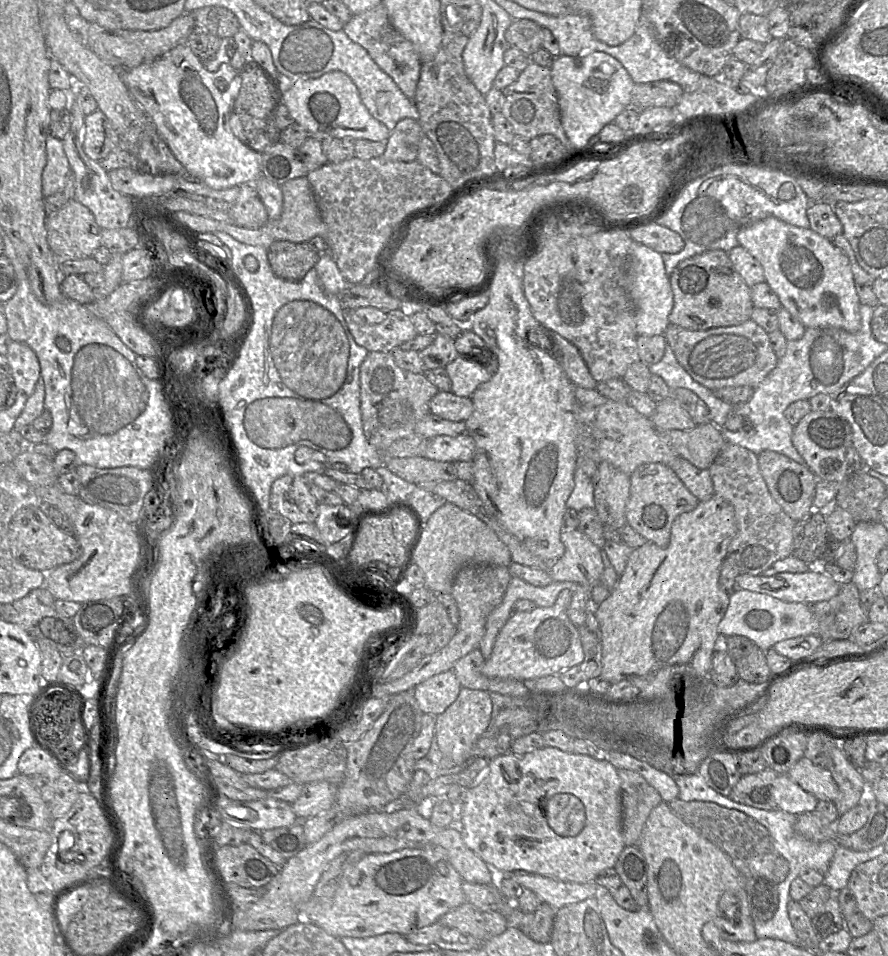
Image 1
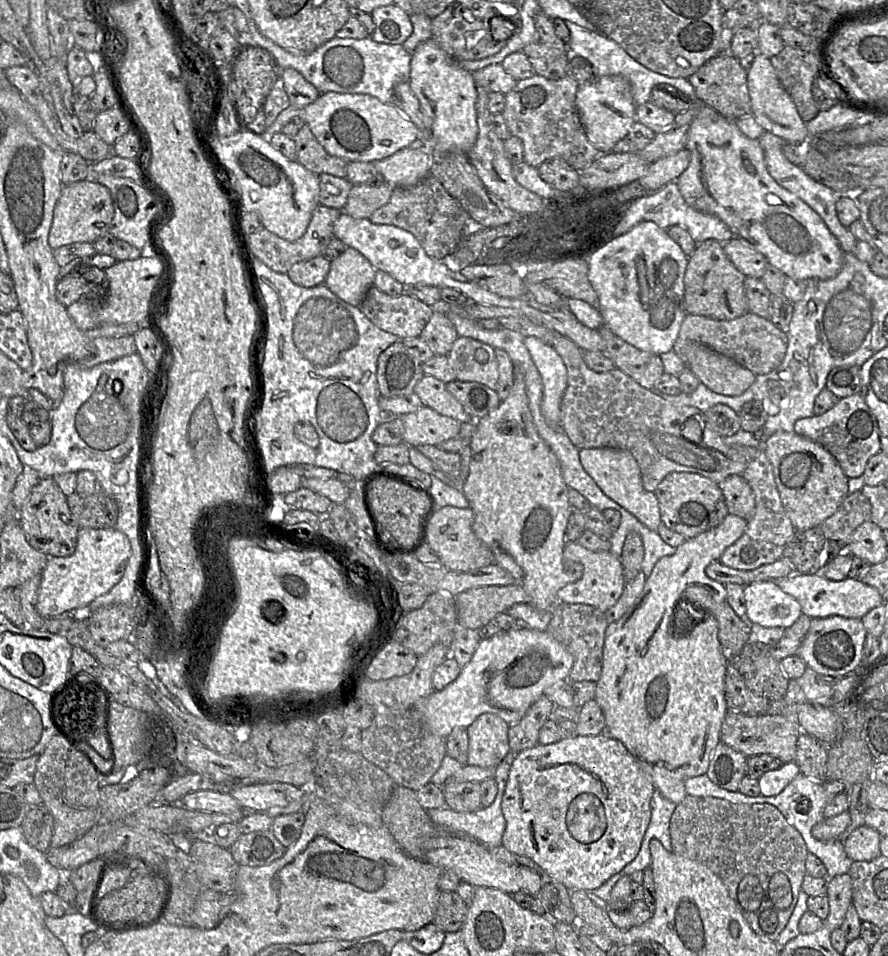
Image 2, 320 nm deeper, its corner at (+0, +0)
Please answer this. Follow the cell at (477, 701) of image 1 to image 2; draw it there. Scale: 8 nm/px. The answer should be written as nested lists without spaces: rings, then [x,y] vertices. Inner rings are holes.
[[[483,713],[469,725],[468,758],[464,765],[482,768],[496,767],[510,752],[508,730],[510,725],[499,716]]]

